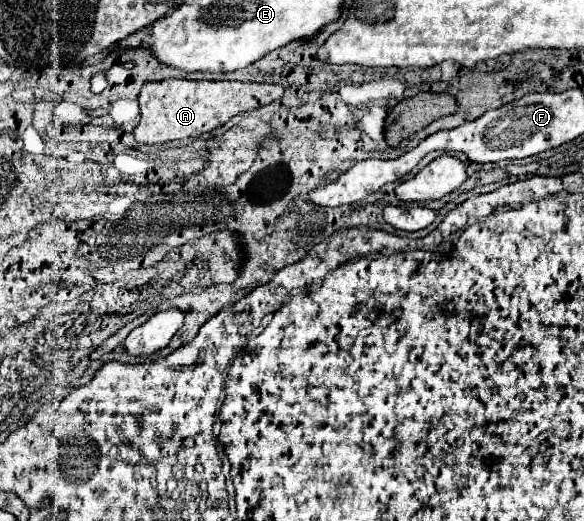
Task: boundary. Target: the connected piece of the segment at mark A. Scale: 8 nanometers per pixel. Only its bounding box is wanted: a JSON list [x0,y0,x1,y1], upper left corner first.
[132,78,284,144]

